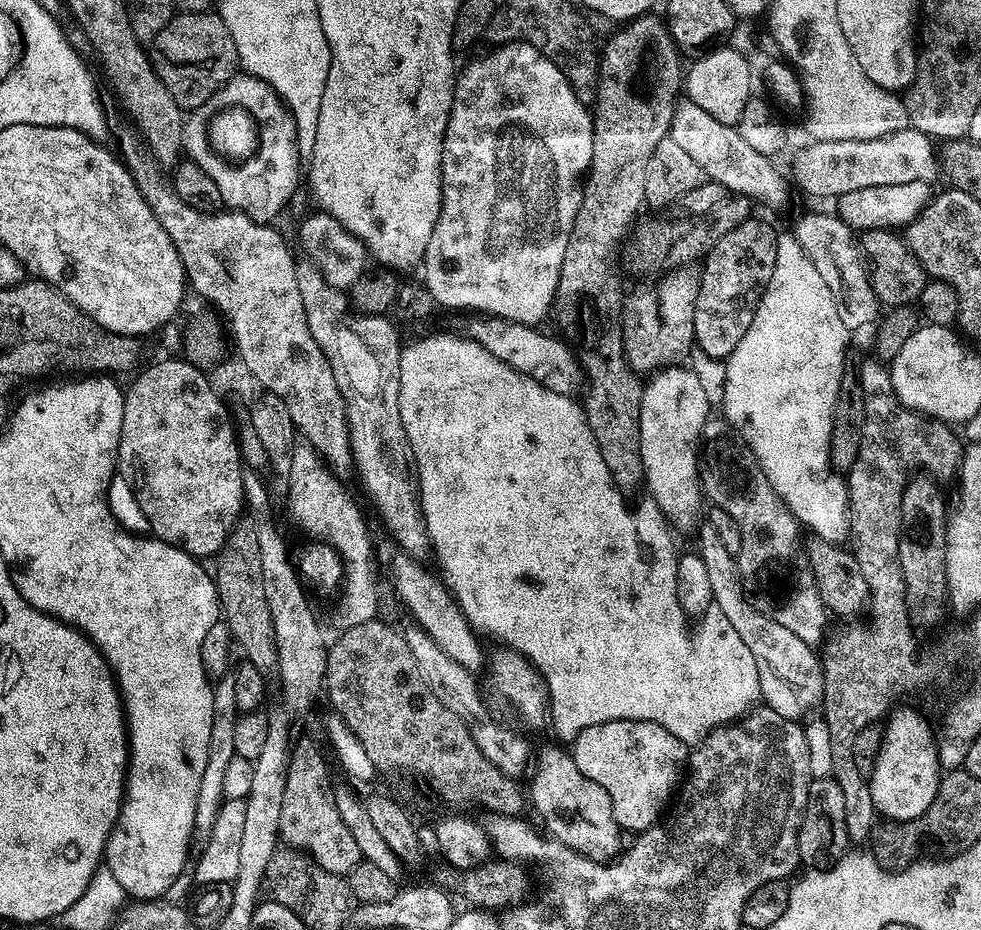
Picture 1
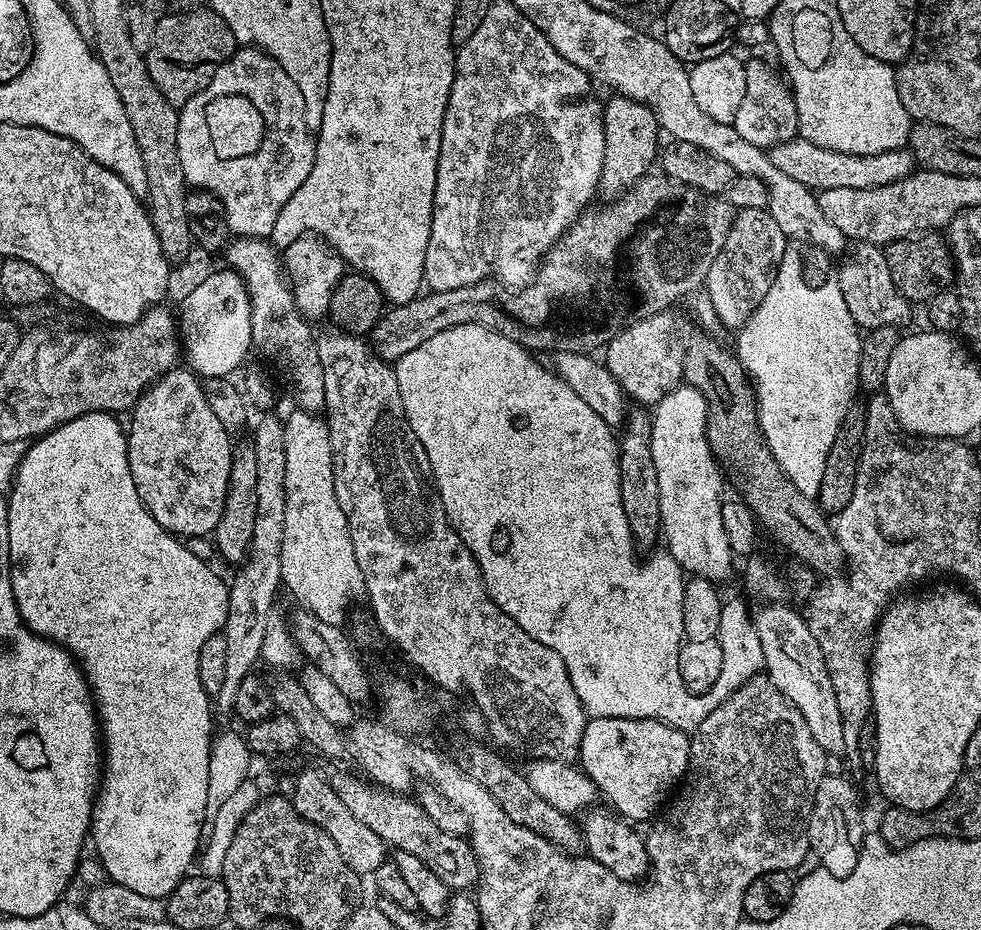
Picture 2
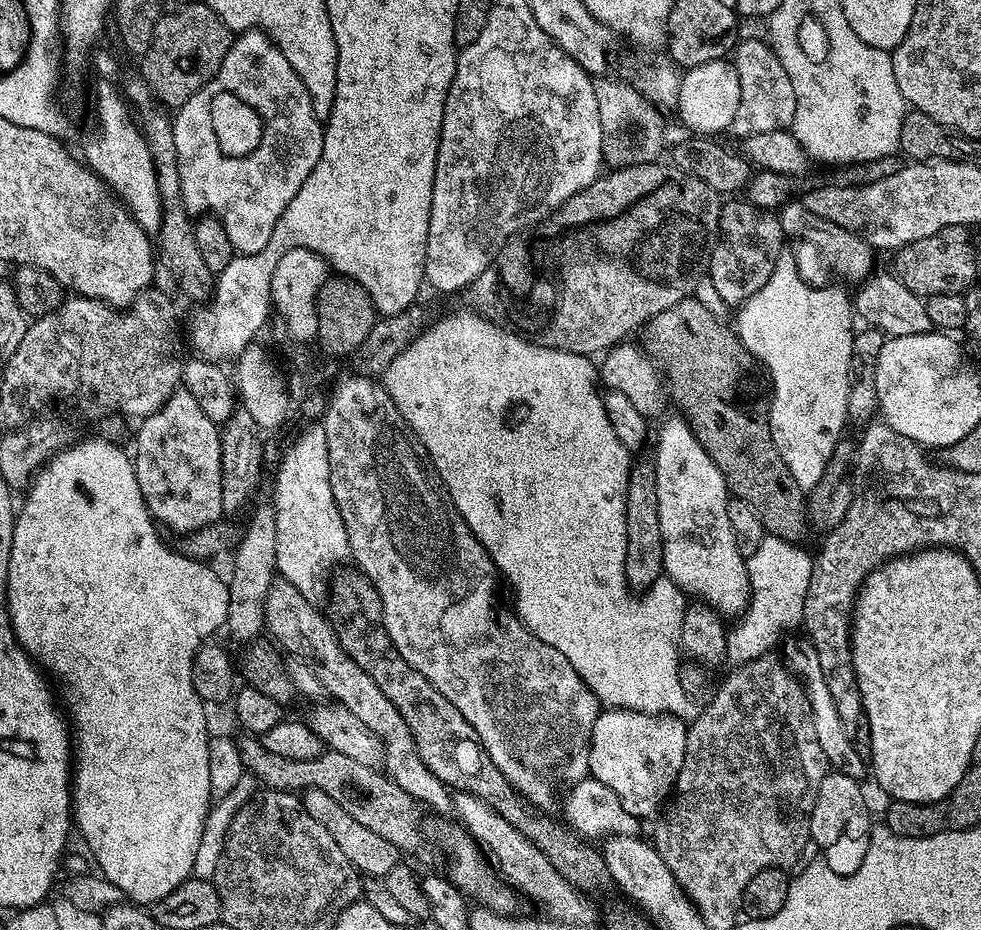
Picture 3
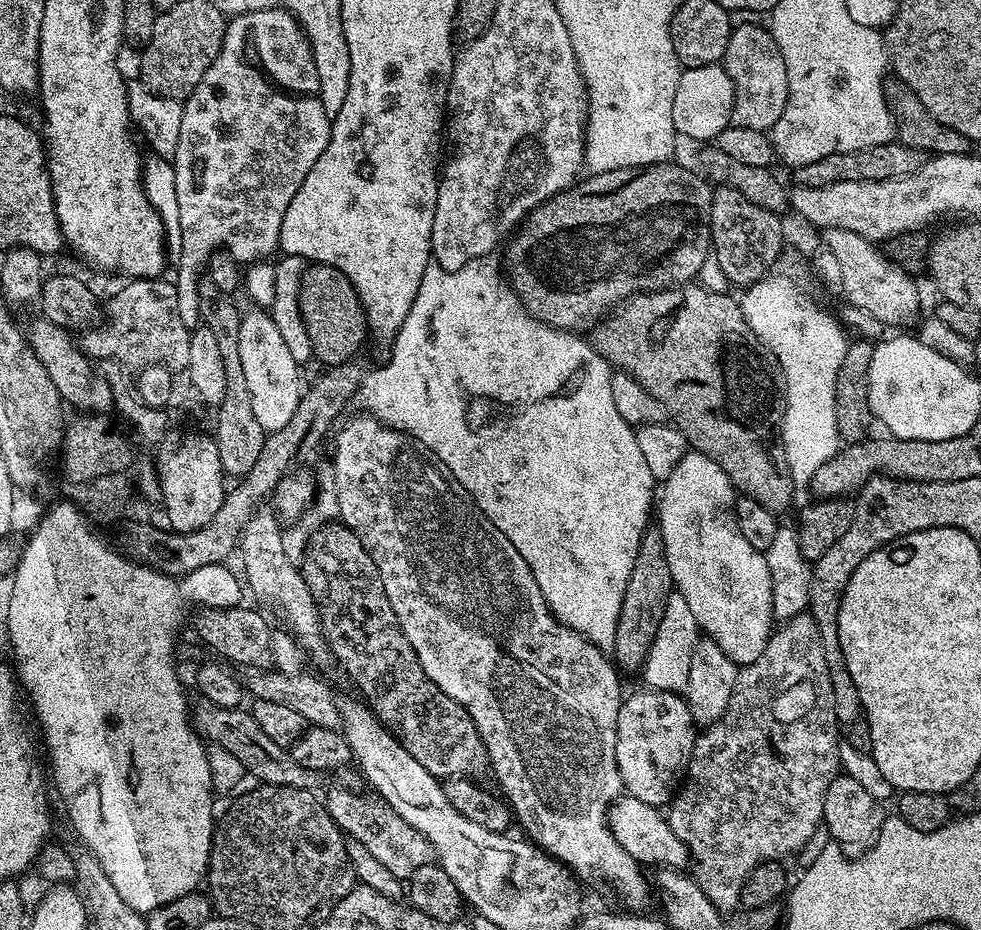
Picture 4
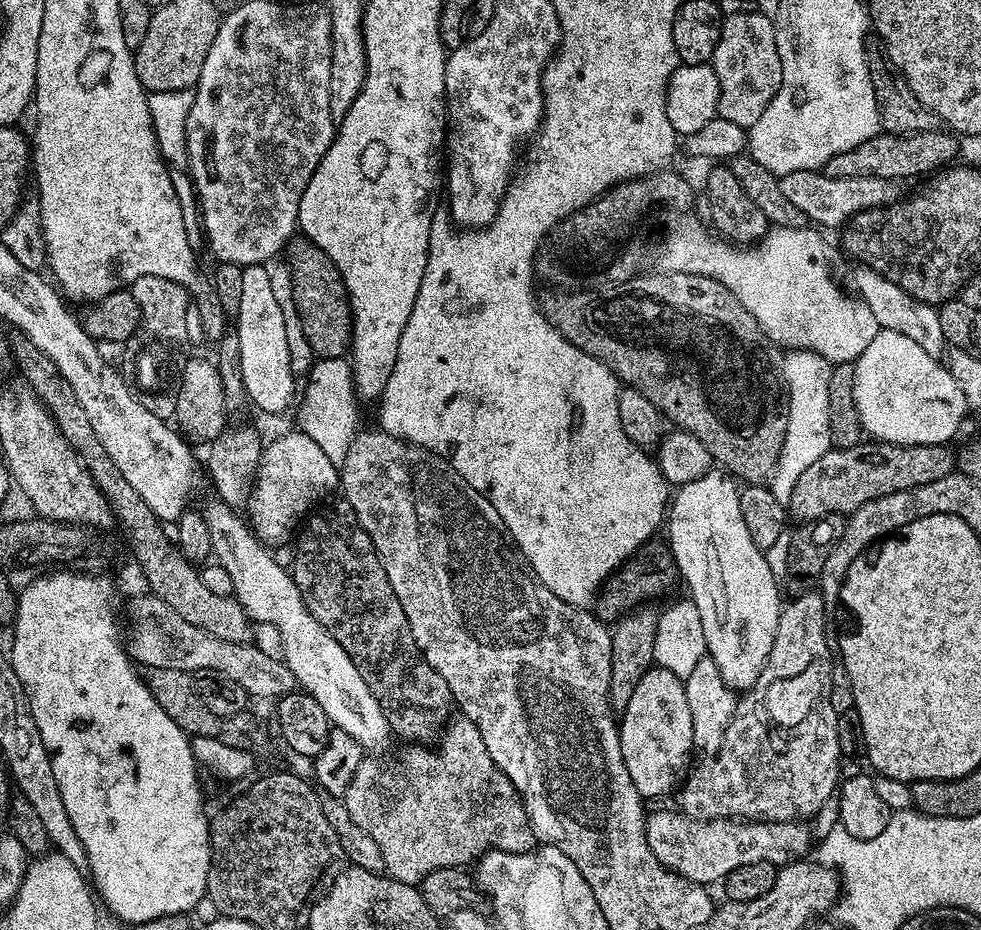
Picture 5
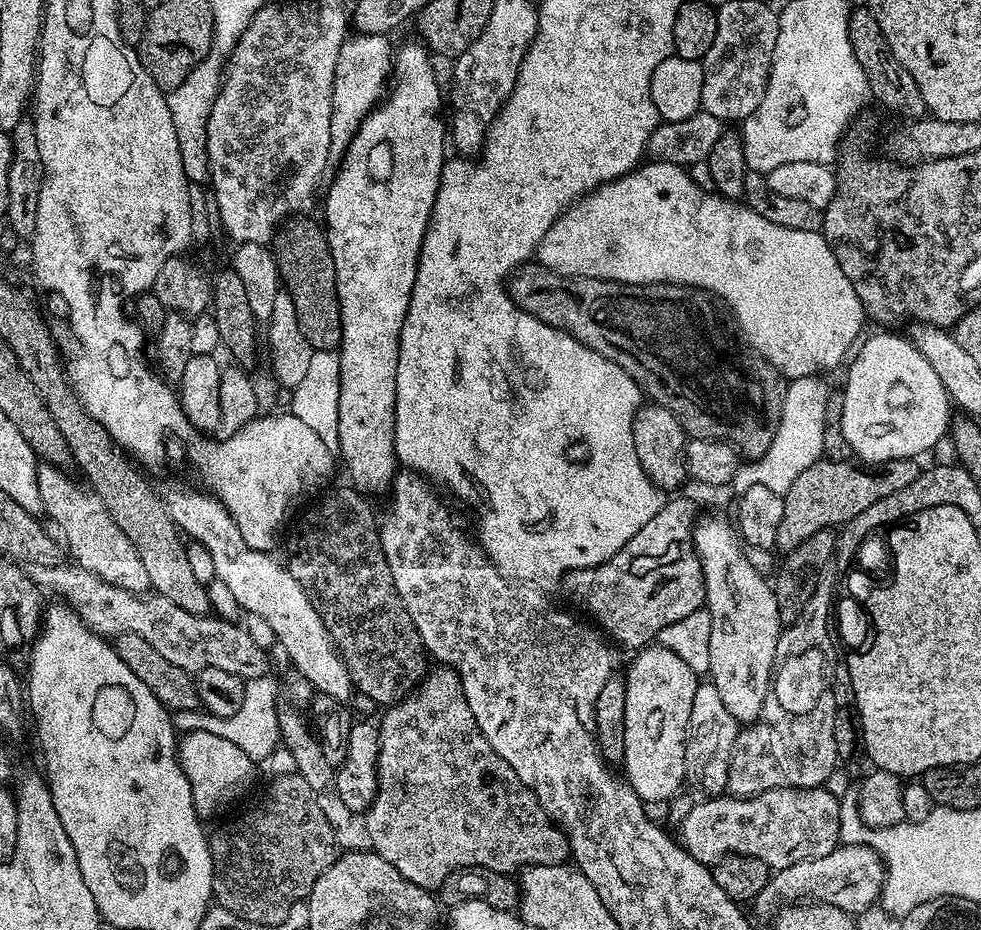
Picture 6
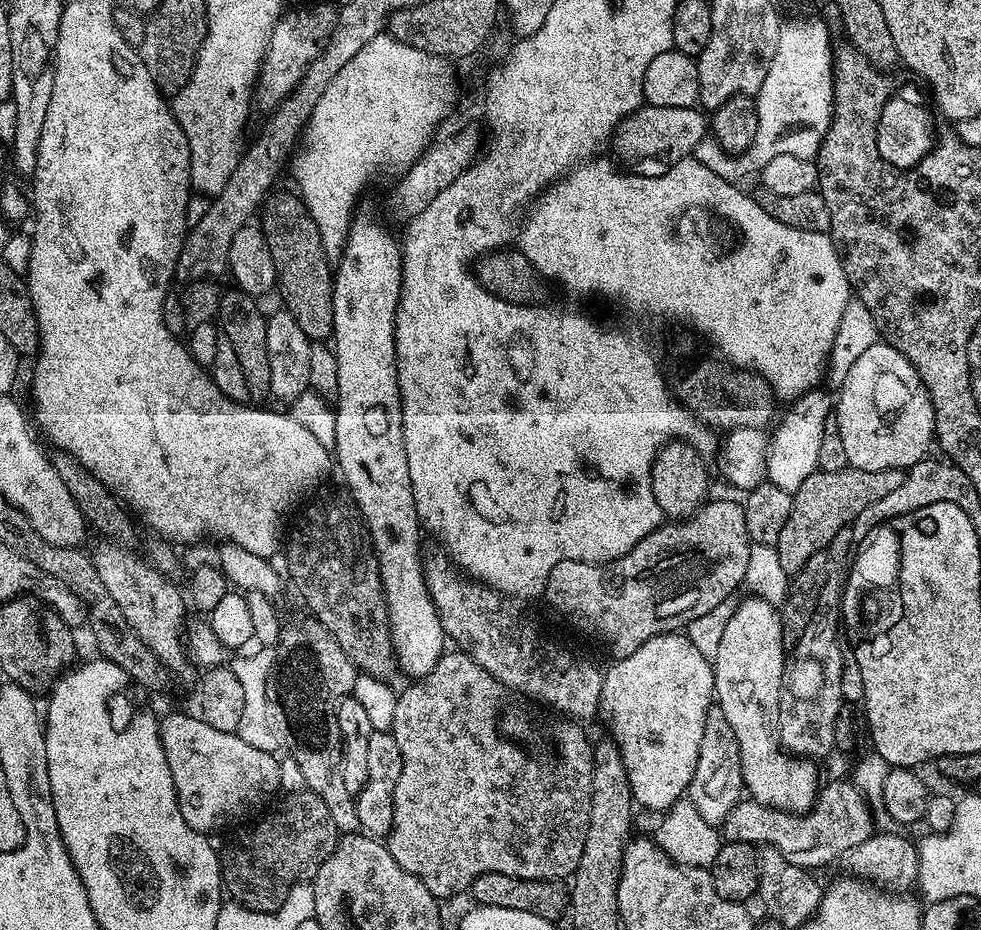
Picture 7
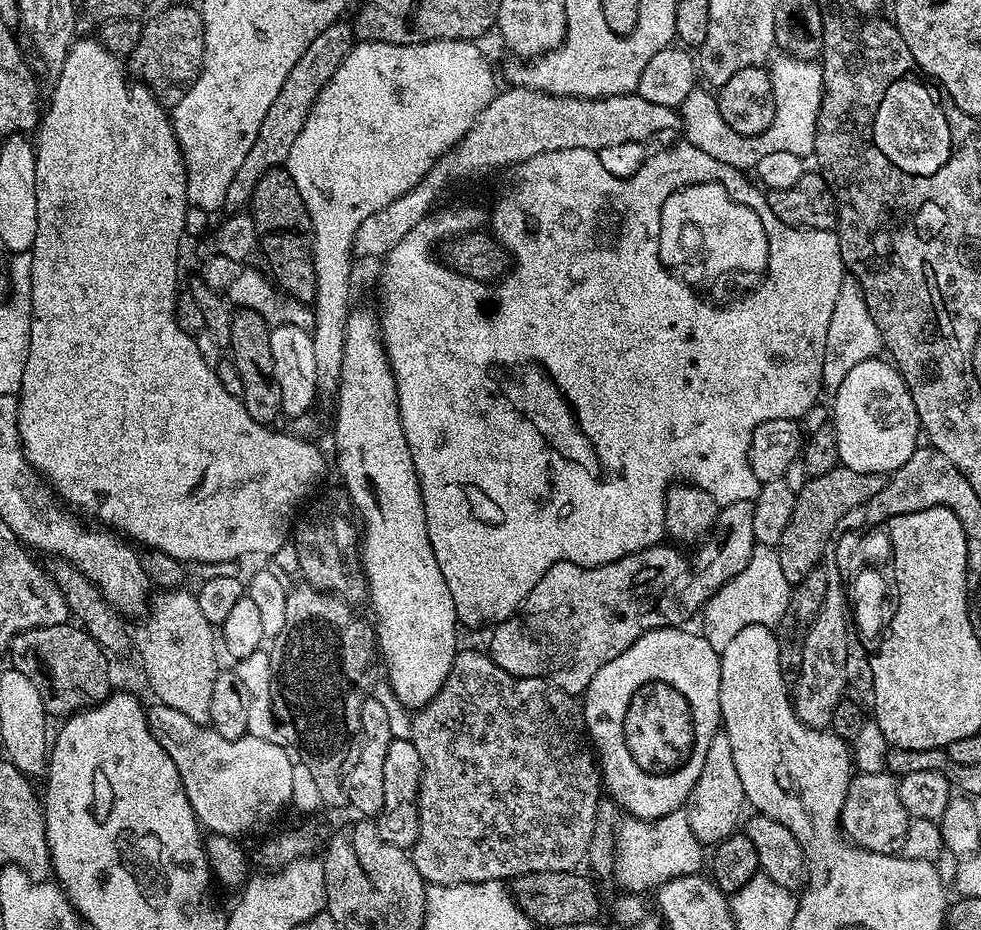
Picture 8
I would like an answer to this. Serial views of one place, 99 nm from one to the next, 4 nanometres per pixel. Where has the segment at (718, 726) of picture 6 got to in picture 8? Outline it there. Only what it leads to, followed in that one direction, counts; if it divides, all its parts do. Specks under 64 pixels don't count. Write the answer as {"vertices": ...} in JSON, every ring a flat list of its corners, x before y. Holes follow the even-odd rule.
{"vertices":[[720,730,713,735,710,750,704,752,702,774,696,776,692,791,688,793,686,815,691,839,695,843,697,840,700,844,708,844,707,846,719,844,721,840,725,840,727,836,737,831,745,815,744,808,746,809,746,801,742,782,738,779,738,770,734,767,734,753,730,747,730,738]]}

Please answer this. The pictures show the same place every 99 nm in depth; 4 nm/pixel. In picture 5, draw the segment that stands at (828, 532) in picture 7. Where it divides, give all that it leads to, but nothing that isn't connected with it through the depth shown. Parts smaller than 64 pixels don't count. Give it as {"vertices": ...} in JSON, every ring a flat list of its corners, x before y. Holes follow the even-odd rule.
{"vertices":[[861,442,850,446,849,448,829,448,826,454,822,454,822,458,818,458,818,462,813,462,811,466,806,466,806,470,802,470,802,474,798,474,796,480,791,481,790,488,792,493,786,496,786,504,792,512,797,516,797,521,807,522,810,520,821,520,827,516,837,514,851,514,862,506,866,506,866,502,874,502,874,498,882,498,886,494,894,494,898,490,910,490,914,486,926,486,926,482,934,482,938,478,946,478,949,474,957,471,958,456,955,451,951,452,951,447,942,444,881,444,879,442]]}

